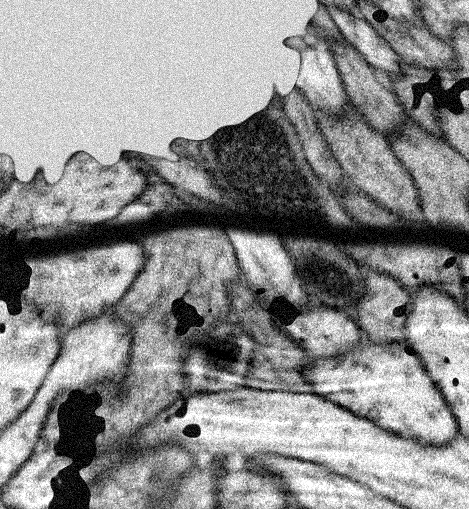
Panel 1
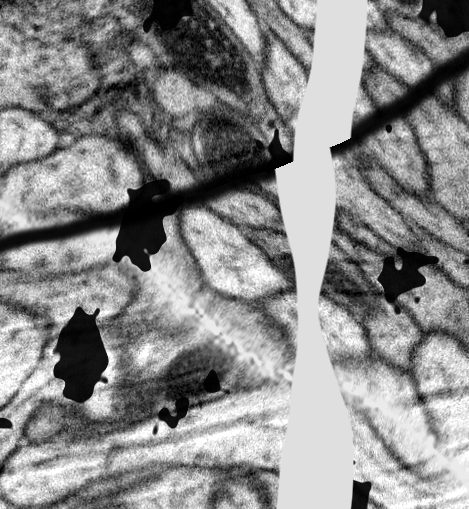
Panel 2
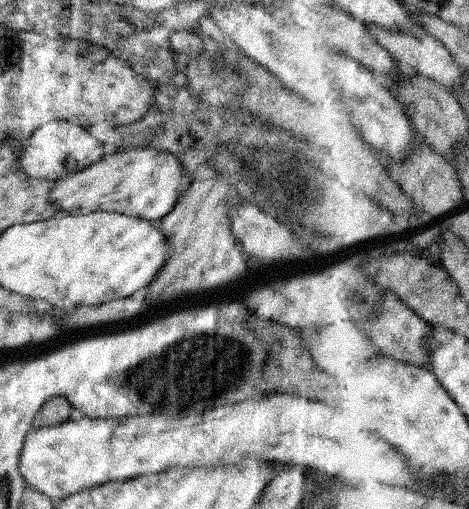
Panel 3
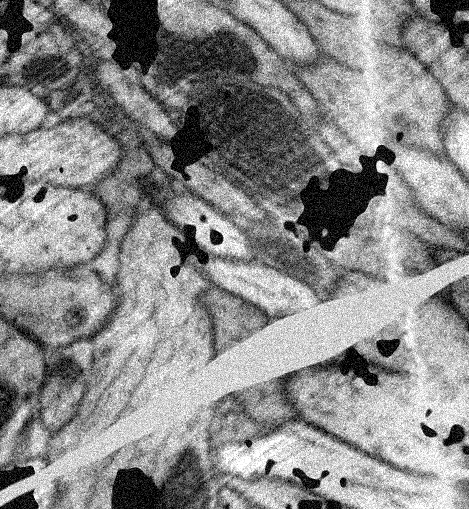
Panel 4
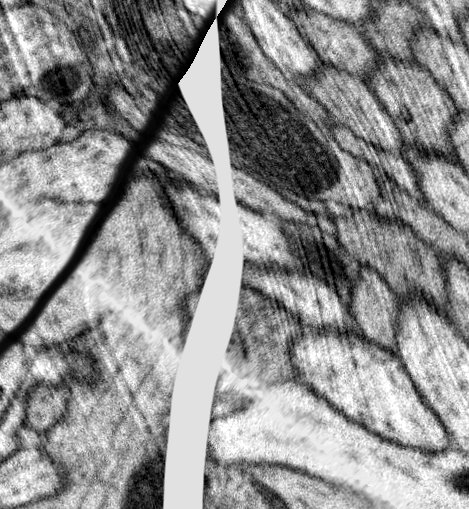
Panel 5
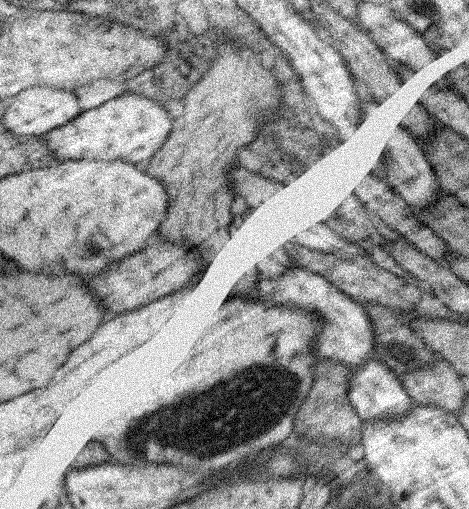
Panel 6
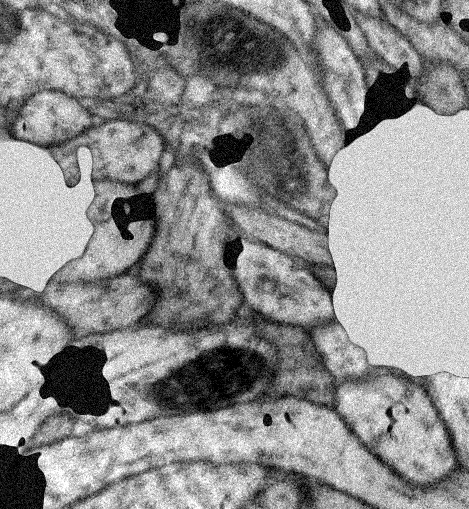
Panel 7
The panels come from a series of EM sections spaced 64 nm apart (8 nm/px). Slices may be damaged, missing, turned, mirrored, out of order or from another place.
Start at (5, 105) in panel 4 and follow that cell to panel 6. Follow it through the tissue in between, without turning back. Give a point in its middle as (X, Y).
(40, 110)

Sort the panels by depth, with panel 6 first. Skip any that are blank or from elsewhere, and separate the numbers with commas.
6, 3, 7, 2, 1, 5, 4

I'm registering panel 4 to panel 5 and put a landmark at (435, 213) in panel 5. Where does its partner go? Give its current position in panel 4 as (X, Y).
(441, 226)

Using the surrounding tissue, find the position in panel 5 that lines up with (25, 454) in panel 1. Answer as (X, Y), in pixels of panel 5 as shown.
(15, 446)

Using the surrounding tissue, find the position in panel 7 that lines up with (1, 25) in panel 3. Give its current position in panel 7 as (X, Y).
(3, 2)

